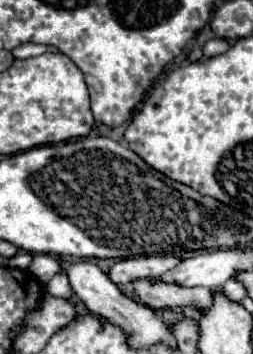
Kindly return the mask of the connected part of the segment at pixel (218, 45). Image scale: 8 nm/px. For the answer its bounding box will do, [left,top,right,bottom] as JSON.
[203,39,230,57]

